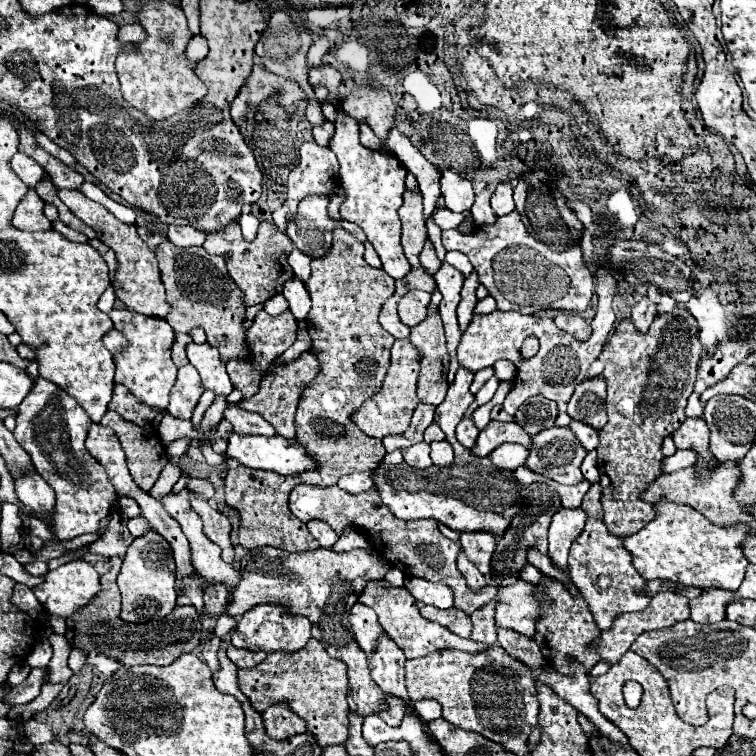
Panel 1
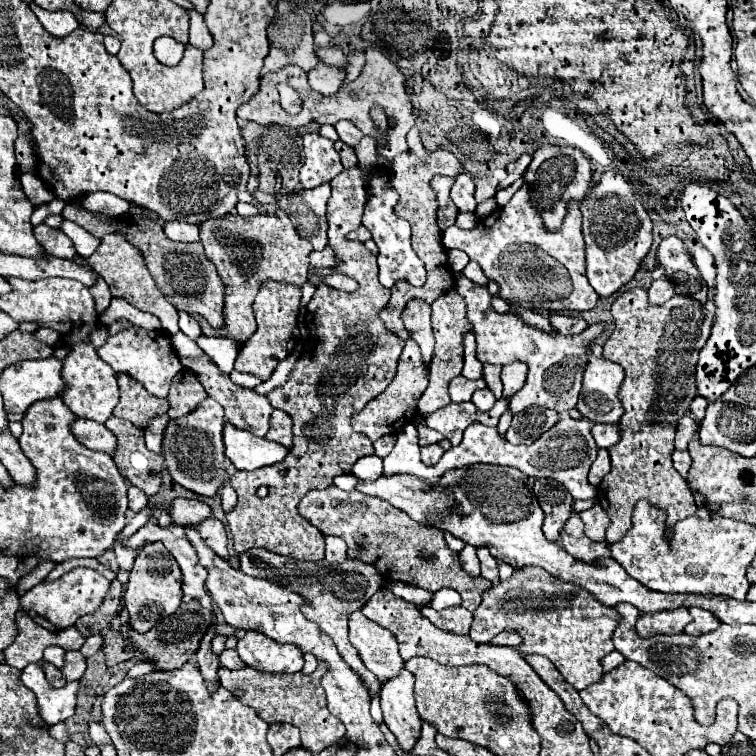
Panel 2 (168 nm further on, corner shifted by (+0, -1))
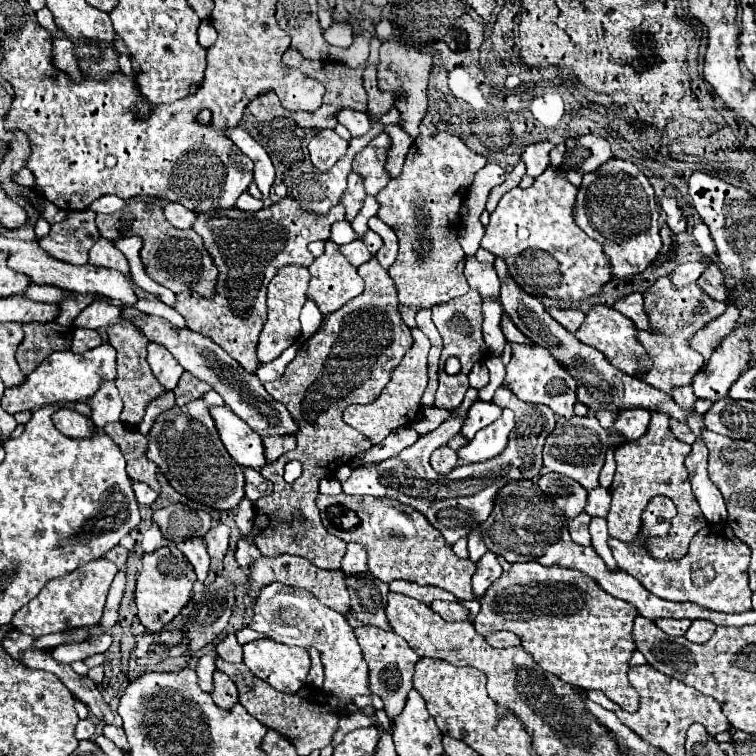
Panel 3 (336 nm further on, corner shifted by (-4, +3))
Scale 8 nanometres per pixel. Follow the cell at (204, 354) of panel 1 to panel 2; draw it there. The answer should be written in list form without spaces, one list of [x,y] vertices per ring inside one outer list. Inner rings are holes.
[[[178,331],[176,335],[172,335],[172,345],[174,345],[174,349],[176,349],[176,353],[180,355],[180,357],[204,357],[206,353],[192,341],[192,339],[188,339],[182,331]]]

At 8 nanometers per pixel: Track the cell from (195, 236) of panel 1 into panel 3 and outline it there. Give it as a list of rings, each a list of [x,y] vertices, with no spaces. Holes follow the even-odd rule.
[[[166,203],[162,207],[162,211],[164,211],[164,217],[178,229],[190,229],[192,221],[194,221],[194,215],[196,215],[180,203]]]

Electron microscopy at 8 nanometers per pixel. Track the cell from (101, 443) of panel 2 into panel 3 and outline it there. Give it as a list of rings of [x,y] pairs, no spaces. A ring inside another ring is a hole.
[[[58,409],[52,415],[52,423],[54,427],[64,433],[66,437],[90,437],[90,425],[92,421],[86,419],[84,415],[70,411],[70,409]]]

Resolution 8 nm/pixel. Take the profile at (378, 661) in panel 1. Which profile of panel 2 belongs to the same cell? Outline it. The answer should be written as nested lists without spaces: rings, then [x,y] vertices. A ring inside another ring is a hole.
[[[402,669],[400,675],[382,683],[384,723],[396,735],[402,749],[410,751],[420,737],[420,715],[414,705],[414,677]]]

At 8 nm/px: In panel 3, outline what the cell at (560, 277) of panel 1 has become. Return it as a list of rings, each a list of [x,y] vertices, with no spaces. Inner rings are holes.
[[[548,167],[540,177],[534,179],[534,185],[528,189],[512,189],[508,191],[498,207],[490,215],[490,223],[486,227],[486,235],[482,239],[482,247],[494,253],[496,257],[504,257],[508,263],[512,279],[526,289],[526,293],[534,293],[536,297],[564,299],[564,301],[580,301],[594,295],[604,283],[610,281],[612,263],[608,255],[602,251],[598,241],[590,239],[574,221],[572,221],[572,205],[576,203],[576,185],[572,185],[560,167]]]

